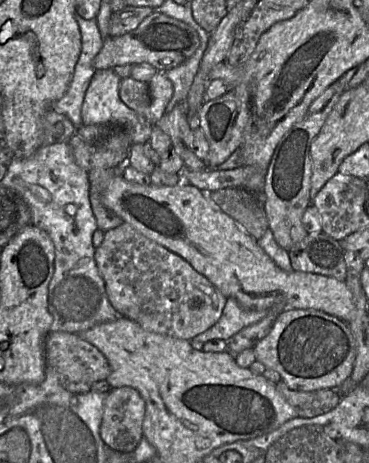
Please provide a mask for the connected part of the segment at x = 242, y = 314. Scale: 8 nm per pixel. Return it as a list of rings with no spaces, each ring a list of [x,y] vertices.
[[[228,297],[219,320],[209,329],[196,335],[193,339],[205,343],[214,339],[228,341],[240,330],[263,319],[268,310],[251,310],[242,307],[239,302]]]

